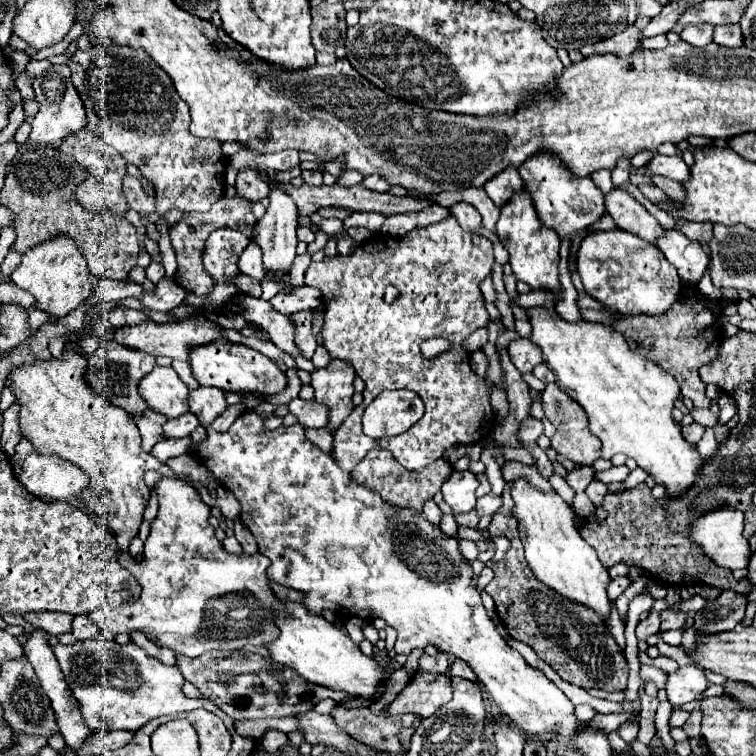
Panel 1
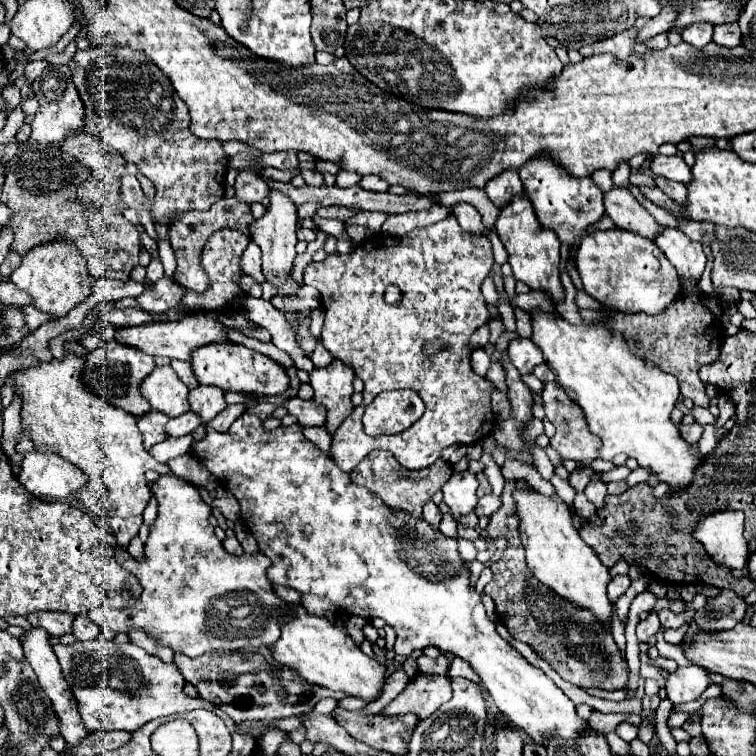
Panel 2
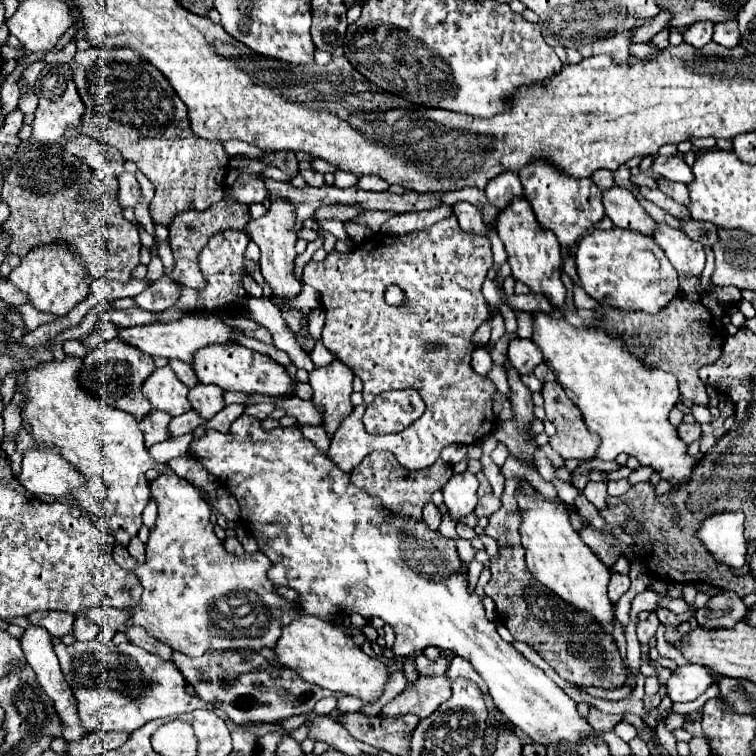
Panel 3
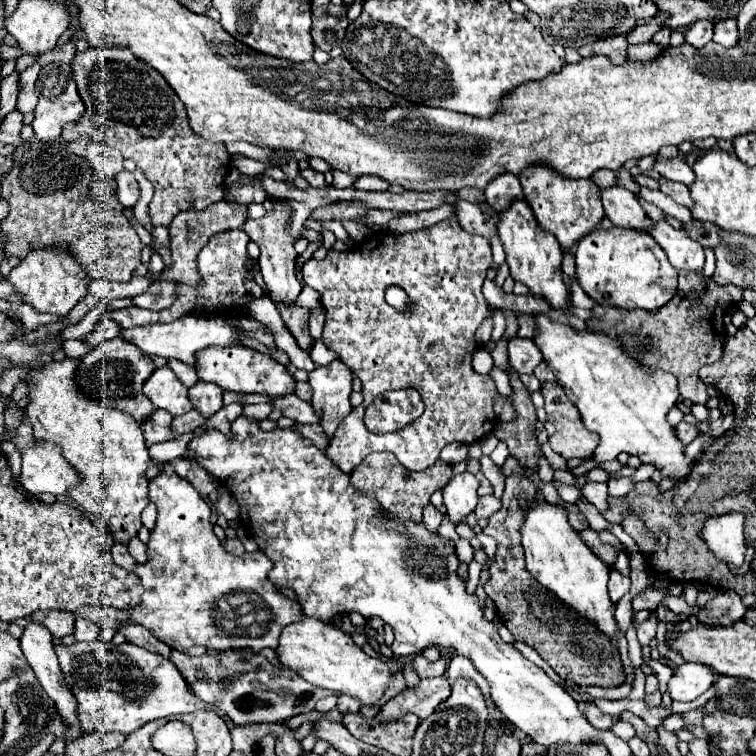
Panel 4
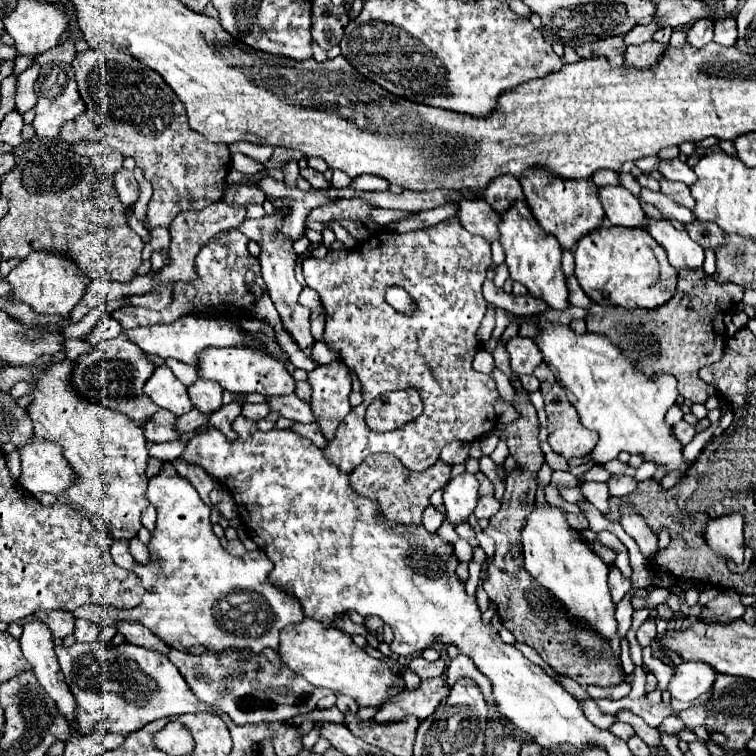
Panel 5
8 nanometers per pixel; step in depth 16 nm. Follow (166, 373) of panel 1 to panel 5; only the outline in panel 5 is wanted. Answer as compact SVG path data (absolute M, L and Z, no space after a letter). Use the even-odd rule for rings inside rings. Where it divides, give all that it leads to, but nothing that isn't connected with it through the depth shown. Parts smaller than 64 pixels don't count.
M162 366L154 370L154 374L144 386L144 392L150 396L154 404L158 404L164 410L176 412L178 416L194 408L192 400L188 398L186 386L180 384L180 380L168 368L162 368Z

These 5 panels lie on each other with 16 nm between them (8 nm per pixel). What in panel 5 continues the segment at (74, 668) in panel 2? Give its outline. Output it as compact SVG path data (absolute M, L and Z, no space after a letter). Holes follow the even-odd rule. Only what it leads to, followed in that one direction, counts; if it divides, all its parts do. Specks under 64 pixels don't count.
M76 642L68 648L58 646L56 656L66 684L76 698L76 722L80 734L84 734L84 724L90 724L92 732L108 730L128 736L158 718L204 710L204 704L192 694L178 668L156 650L130 642L120 646Z

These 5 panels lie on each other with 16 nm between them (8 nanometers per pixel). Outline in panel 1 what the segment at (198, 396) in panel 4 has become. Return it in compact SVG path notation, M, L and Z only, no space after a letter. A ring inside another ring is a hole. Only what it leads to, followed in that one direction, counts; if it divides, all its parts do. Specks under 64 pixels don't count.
M198 386L196 390L190 390L188 402L190 410L200 416L202 426L208 426L228 406L224 400L224 392L214 386Z

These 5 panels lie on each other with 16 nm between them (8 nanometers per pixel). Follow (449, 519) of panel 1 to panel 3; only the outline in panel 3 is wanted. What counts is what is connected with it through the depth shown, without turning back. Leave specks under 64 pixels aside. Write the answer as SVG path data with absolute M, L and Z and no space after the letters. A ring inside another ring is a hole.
M444 514L444 518L442 518L442 524L440 524L438 532L440 532L444 538L458 540L458 534L456 534L456 524L452 524L452 520L450 520L450 516L448 516L448 514Z

